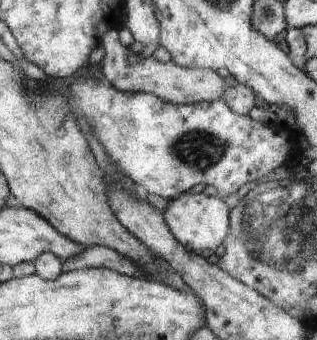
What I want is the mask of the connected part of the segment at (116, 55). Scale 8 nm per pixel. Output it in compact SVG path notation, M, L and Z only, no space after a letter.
M115 29L105 34L101 46L105 48L106 54L101 61L101 72L113 87L123 92L151 93L174 105L211 102L219 100L225 95L224 79L217 71L203 67L182 67L173 61L160 62L152 55L141 58L138 53L134 53L119 41Z

